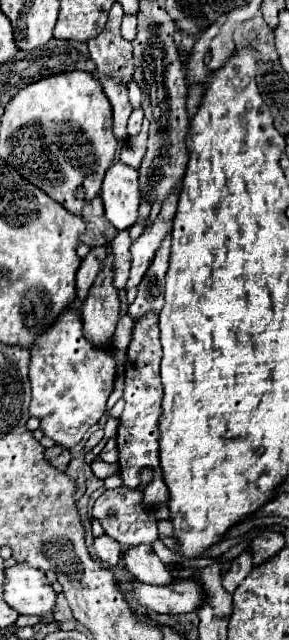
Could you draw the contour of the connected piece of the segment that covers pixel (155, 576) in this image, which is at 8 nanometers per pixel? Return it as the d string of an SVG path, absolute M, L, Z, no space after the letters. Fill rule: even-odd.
M140 544L140 546L130 546L124 556L122 556L124 566L130 570L130 574L144 582L144 584L154 584L154 586L170 586L174 582L172 574L168 568L160 562L156 552L152 550L150 544Z

